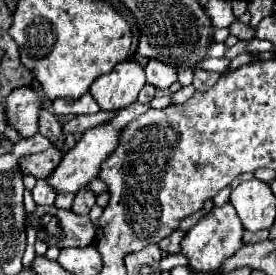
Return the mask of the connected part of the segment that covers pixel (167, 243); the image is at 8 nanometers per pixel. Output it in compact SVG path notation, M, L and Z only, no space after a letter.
M175 230L171 236L167 236L167 238L163 238L161 242L159 242L159 248L161 250L165 250L165 252L169 252L169 254L177 254L177 252L181 252L181 240L183 240L183 236L185 236L185 230Z

